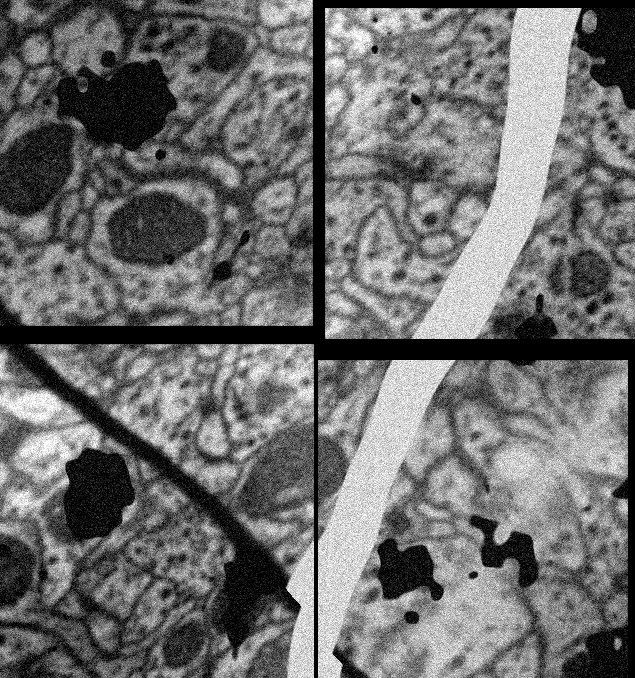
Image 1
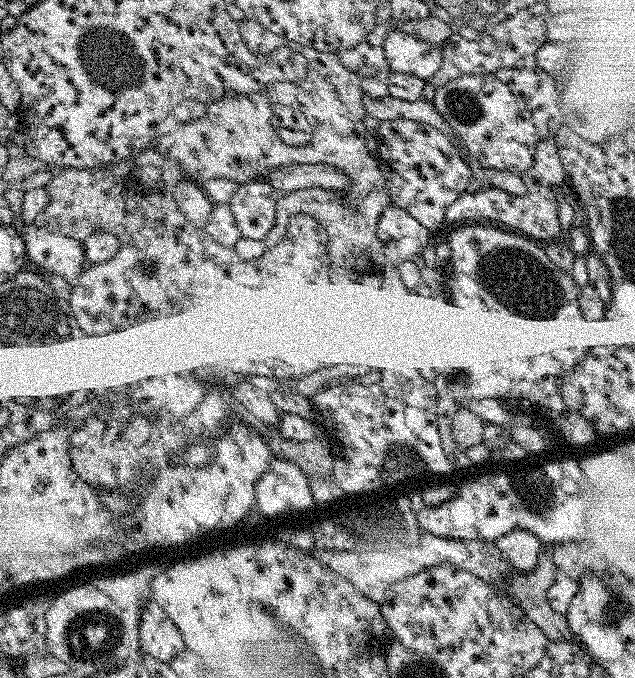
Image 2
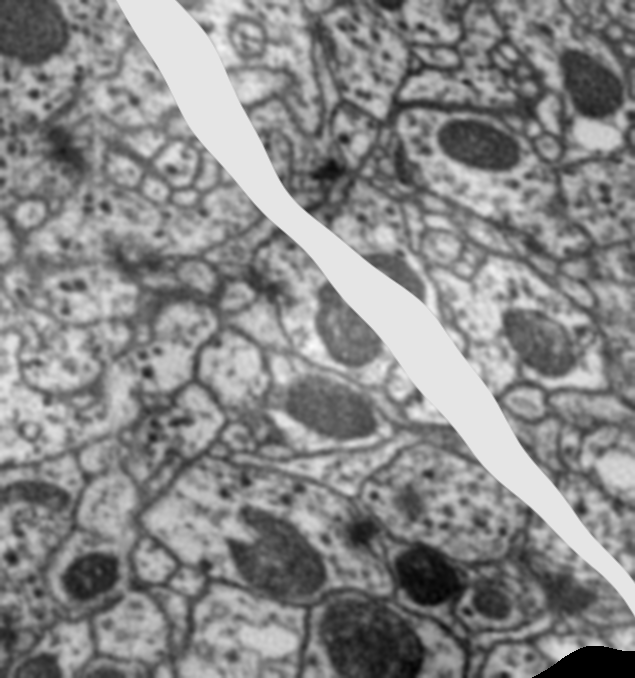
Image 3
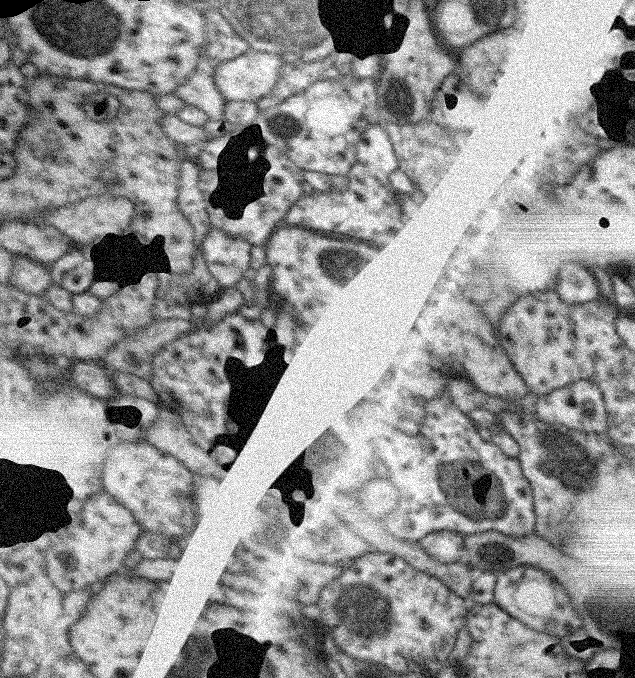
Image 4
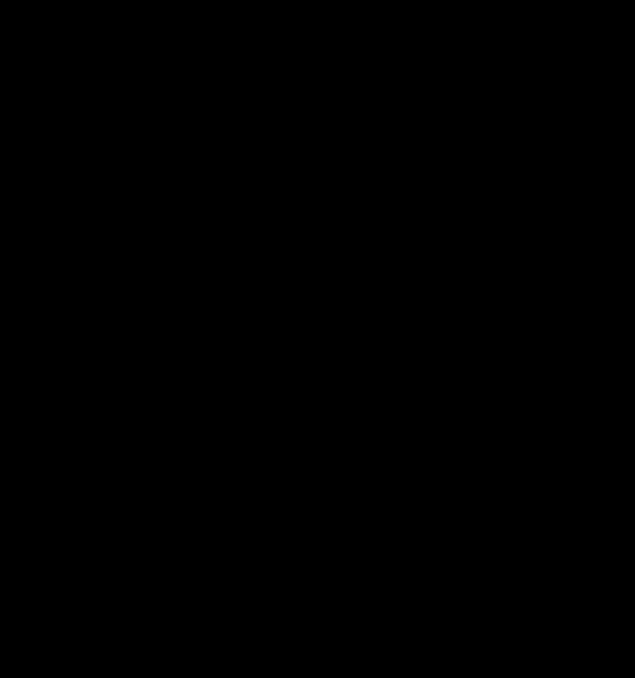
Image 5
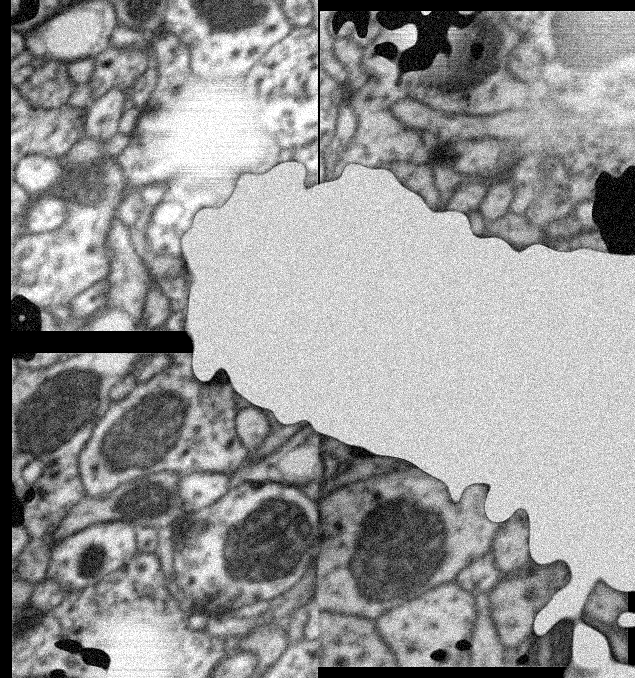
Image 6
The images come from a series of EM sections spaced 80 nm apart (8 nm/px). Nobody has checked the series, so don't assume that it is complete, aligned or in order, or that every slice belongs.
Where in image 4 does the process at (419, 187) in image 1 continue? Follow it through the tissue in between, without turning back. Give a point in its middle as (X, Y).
(76, 272)

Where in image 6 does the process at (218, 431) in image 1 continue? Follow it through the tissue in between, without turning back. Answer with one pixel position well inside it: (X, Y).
(250, 426)

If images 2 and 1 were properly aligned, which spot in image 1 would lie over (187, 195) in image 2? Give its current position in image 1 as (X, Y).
(551, 208)

